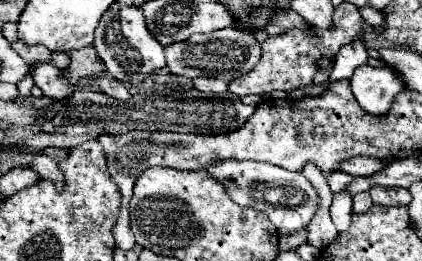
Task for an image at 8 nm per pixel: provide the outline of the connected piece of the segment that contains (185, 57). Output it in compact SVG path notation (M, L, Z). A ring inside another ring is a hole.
M225 27L219 31L213 31L209 35L193 35L187 41L173 43L165 47L165 57L167 57L167 67L173 75L183 75L183 77L217 77L223 81L231 81L231 77L237 77L237 73L247 73L257 61L259 61L259 43L251 33L239 31L235 27Z

